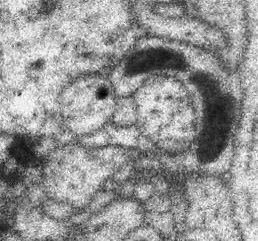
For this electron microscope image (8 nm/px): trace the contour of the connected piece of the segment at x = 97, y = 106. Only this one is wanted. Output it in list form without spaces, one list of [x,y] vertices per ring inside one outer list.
[[[106,72],[81,76],[64,88],[60,97],[63,125],[66,125],[70,131],[76,131],[76,133],[82,131],[82,133],[91,134],[98,131],[101,127],[110,123],[108,117],[114,113],[114,107],[116,107],[114,88],[112,88]]]

